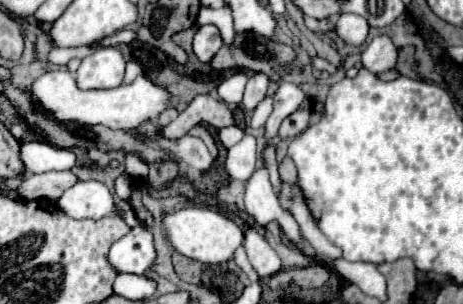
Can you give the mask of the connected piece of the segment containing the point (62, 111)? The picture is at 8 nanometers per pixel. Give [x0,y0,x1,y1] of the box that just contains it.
[29,71,169,131]

